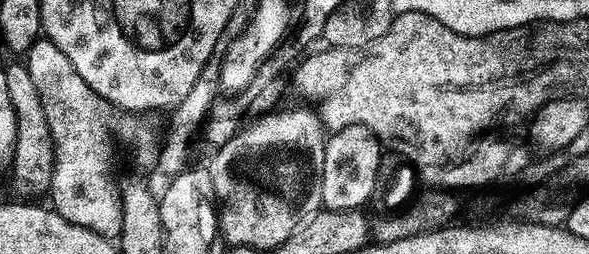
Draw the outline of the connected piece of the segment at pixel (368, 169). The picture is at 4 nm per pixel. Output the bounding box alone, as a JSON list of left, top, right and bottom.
[324,124,384,210]

